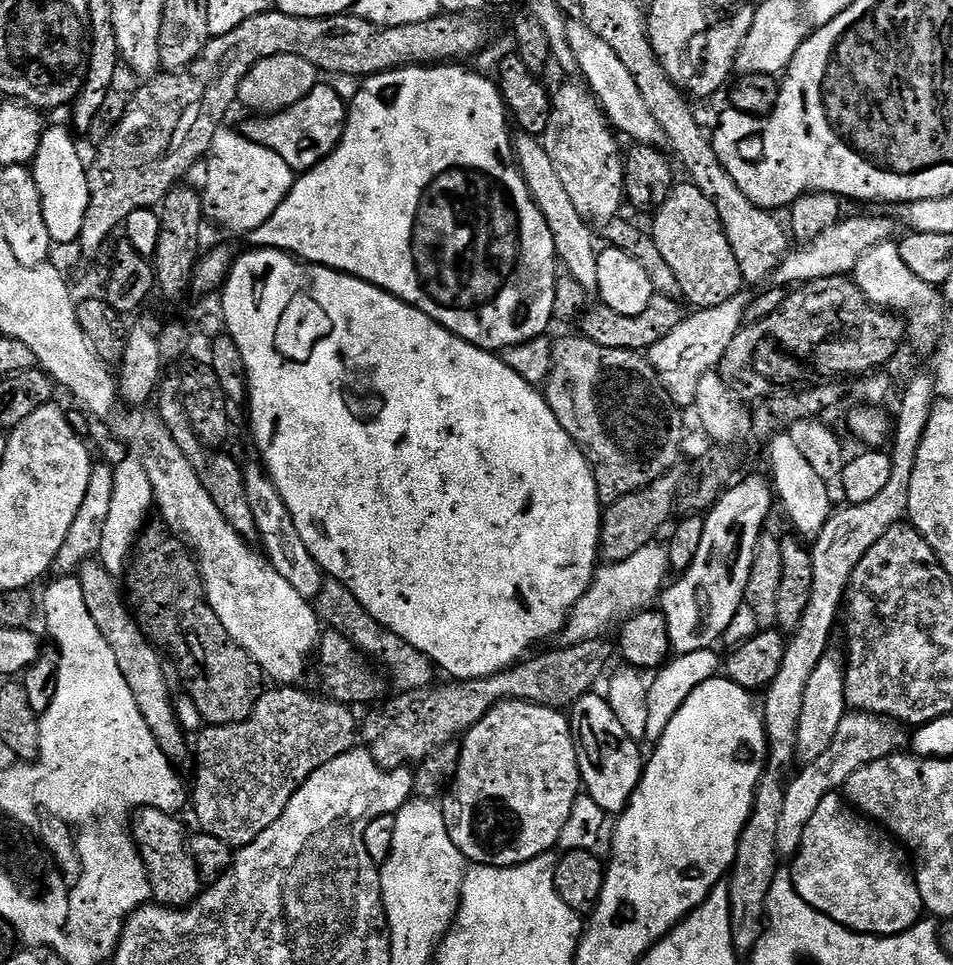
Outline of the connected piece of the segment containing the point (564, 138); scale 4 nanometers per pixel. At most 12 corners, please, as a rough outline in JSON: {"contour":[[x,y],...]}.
{"contour":[[583,83],[554,92],[542,137],[578,214],[626,200],[624,160]]}

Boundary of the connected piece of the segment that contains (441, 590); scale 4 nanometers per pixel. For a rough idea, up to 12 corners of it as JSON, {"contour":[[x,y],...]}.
{"contour":[[356,276],[222,315],[306,550],[452,680],[559,637],[587,455]]}

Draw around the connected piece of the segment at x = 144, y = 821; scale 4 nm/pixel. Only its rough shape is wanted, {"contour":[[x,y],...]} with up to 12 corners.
{"contour":[[141,808],[133,837],[152,895],[182,908],[202,891],[179,815]]}

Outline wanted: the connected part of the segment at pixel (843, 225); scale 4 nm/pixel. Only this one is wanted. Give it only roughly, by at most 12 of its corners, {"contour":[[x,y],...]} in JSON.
{"contour":[[884,216],[841,218],[789,251],[771,283],[848,276],[893,239]]}

